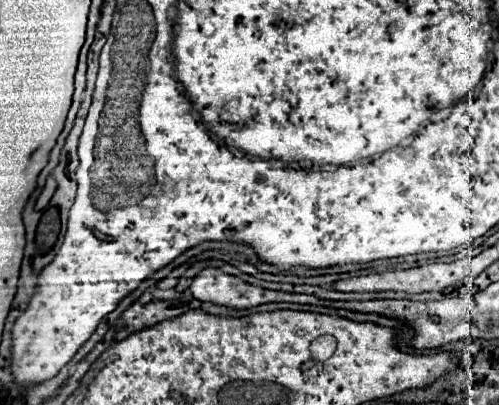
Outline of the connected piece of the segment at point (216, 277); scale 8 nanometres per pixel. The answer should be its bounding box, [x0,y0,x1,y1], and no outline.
[192,268,318,310]

